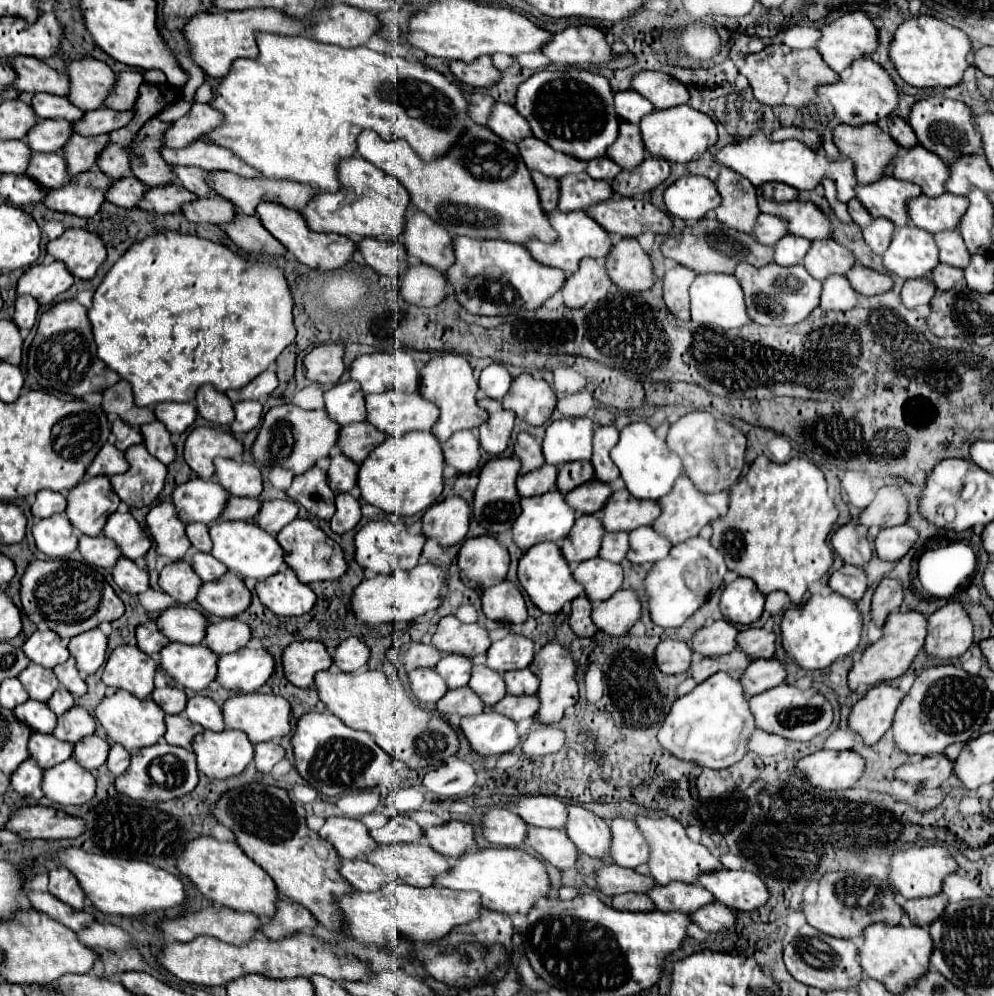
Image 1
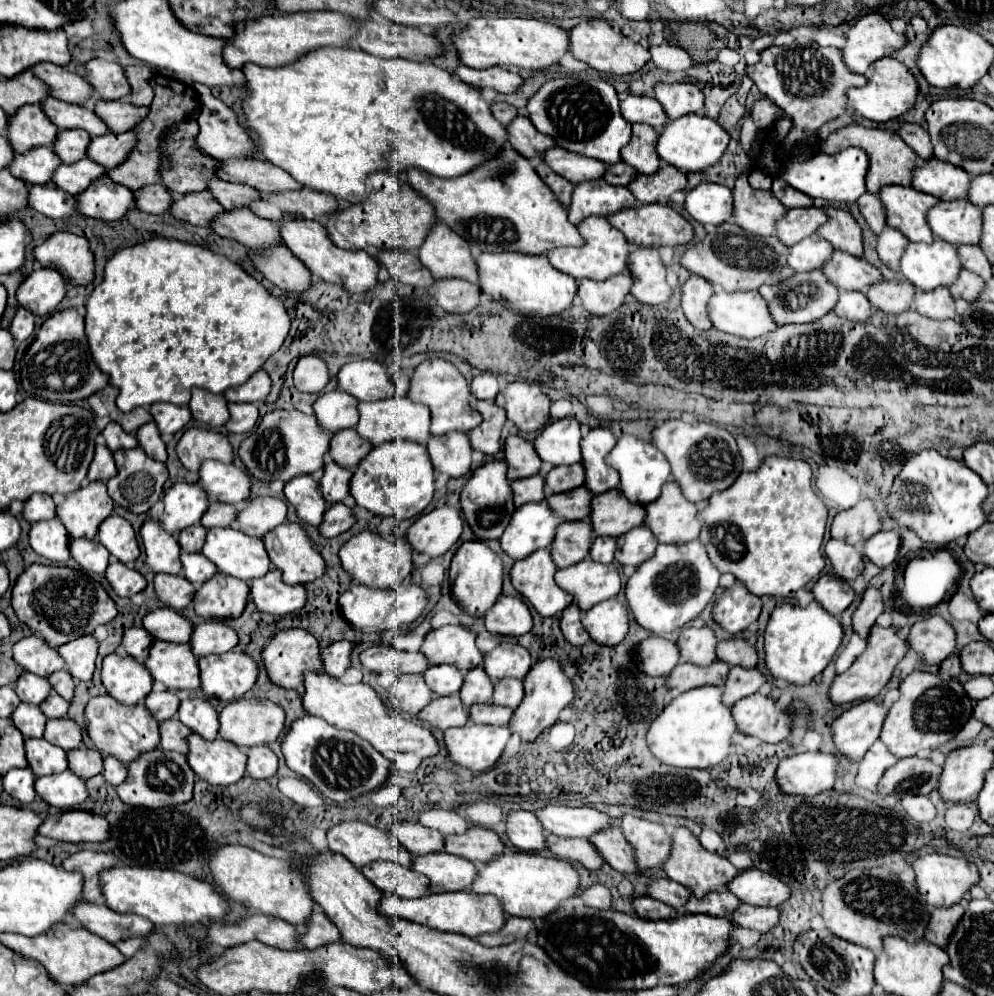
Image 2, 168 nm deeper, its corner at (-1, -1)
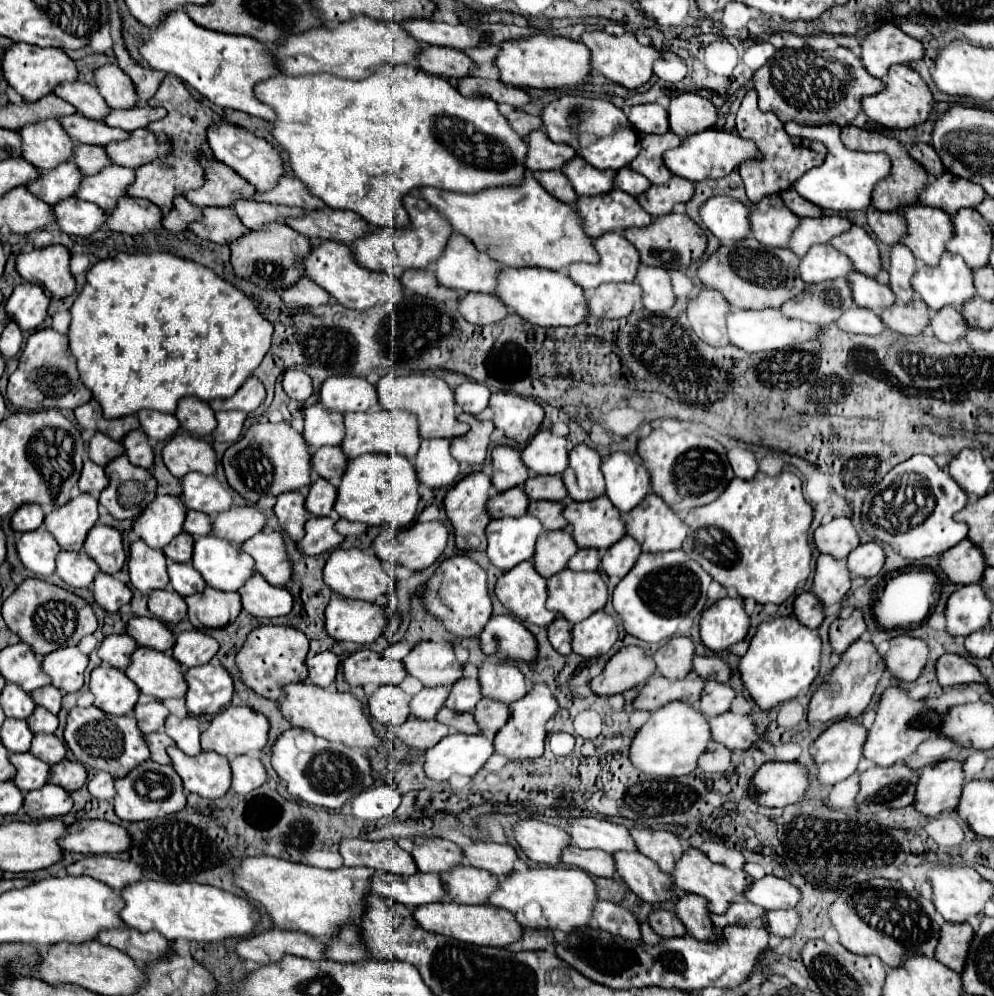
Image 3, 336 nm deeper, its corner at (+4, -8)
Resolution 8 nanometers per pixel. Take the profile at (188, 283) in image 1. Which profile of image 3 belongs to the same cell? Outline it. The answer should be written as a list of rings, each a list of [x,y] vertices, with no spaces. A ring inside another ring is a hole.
[[[161,251],[135,253],[135,255],[117,253],[115,257],[109,257],[105,261],[99,261],[97,265],[93,265],[87,273],[87,283],[85,283],[83,291],[79,293],[79,297],[75,299],[75,303],[71,307],[71,315],[73,315],[73,319],[69,325],[69,351],[77,359],[79,375],[83,379],[85,387],[91,389],[93,397],[101,403],[103,415],[107,415],[107,419],[133,415],[141,409],[157,409],[163,413],[175,413],[179,399],[183,399],[187,395],[195,395],[203,401],[227,399],[227,397],[235,395],[237,389],[245,383],[245,379],[251,377],[253,371],[259,367],[265,353],[271,349],[271,337],[275,331],[273,325],[261,315],[255,301],[247,293],[243,293],[235,285],[223,281],[217,273],[213,273],[211,269],[207,269],[191,259],[183,259],[183,257],[177,257],[171,253],[161,253]]]

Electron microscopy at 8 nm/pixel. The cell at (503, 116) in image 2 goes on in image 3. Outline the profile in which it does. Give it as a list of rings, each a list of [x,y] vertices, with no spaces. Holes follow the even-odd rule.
[[[513,111],[513,113],[509,113],[507,115],[507,121],[511,123],[511,129],[515,129],[515,133],[519,137],[525,137],[531,131],[535,131],[535,129],[541,127],[539,117],[533,117],[533,115],[525,113],[525,111]]]

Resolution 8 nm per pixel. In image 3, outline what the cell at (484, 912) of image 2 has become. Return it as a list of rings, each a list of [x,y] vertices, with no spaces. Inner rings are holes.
[[[431,903],[431,905],[419,905],[413,909],[413,917],[419,923],[421,929],[439,933],[445,937],[459,939],[463,943],[473,943],[473,945],[491,945],[491,947],[505,947],[519,939],[523,933],[523,927],[515,923],[515,917],[507,913],[501,907],[495,905],[459,905],[459,903]]]

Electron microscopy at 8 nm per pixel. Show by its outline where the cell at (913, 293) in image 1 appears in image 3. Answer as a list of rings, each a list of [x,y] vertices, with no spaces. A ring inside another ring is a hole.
[[[943,307],[941,311],[937,311],[931,321],[929,321],[929,327],[931,331],[945,343],[951,343],[959,337],[963,337],[965,329],[967,329],[967,323],[963,319],[963,315],[953,309],[953,307]]]

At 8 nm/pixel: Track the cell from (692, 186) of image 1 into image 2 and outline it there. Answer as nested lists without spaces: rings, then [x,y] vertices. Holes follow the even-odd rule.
[[[700,184],[686,194],[688,214],[704,226],[716,226],[732,220],[732,190],[722,184]]]

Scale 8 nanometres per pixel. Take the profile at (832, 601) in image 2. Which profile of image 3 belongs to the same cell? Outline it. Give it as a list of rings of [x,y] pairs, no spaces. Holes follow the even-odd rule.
[[[805,591],[801,595],[797,595],[795,603],[793,603],[793,613],[801,623],[807,623],[807,627],[817,629],[823,619],[825,619],[825,609],[821,605],[819,599],[815,599],[817,595],[813,595],[811,591]]]

